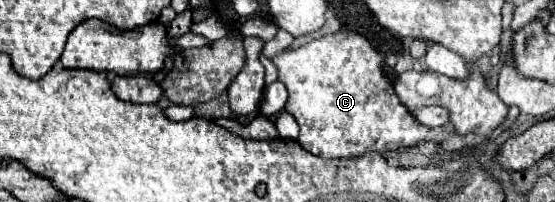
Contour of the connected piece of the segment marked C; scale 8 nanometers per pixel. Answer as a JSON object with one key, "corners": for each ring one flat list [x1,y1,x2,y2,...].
{"corners":[[345,31,323,35,307,45,271,57,271,61,279,71,277,79,287,87,289,93,285,111,295,117,301,129,297,141,321,159,355,159,371,151,383,155,387,151,413,147,429,133,429,127,415,123,407,107,401,105,401,101,393,93,387,77,383,75,383,53,375,51,373,45,359,33]]}

